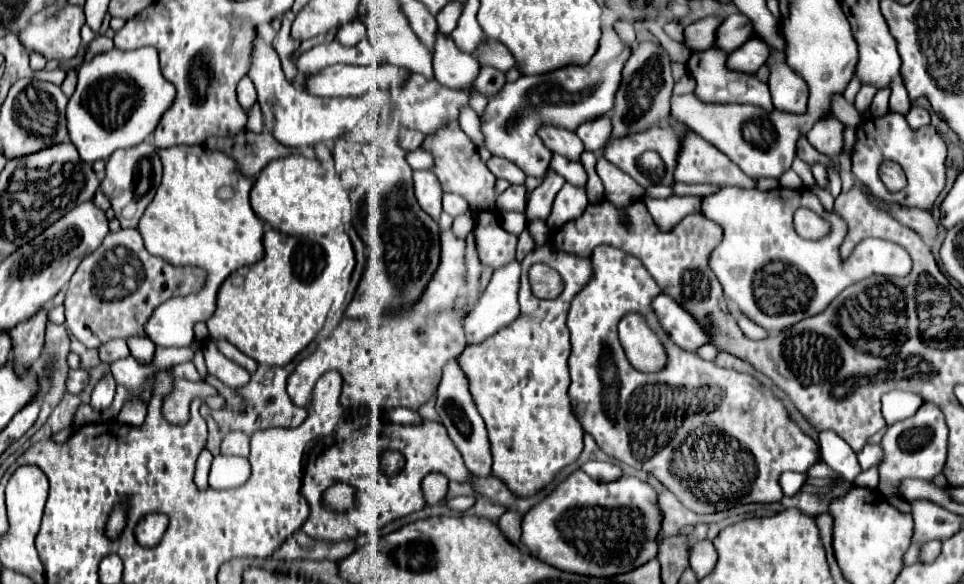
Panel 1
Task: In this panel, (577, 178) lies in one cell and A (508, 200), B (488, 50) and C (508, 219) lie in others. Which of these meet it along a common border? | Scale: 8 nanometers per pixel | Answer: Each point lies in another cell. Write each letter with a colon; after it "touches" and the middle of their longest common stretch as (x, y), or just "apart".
A: apart
B: apart
C: apart

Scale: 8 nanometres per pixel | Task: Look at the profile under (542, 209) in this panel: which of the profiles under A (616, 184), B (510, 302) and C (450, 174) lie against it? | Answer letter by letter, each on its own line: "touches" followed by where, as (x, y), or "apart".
A: apart
B: apart
C: apart

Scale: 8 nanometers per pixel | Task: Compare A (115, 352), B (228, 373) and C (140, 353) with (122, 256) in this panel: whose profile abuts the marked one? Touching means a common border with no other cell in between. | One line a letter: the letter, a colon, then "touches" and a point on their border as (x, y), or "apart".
A: touches (112, 339)
B: apart
C: touches (136, 336)

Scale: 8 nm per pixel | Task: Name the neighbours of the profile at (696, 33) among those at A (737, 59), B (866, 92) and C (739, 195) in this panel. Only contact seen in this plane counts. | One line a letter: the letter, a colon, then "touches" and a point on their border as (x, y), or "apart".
A: apart
B: apart
C: apart

